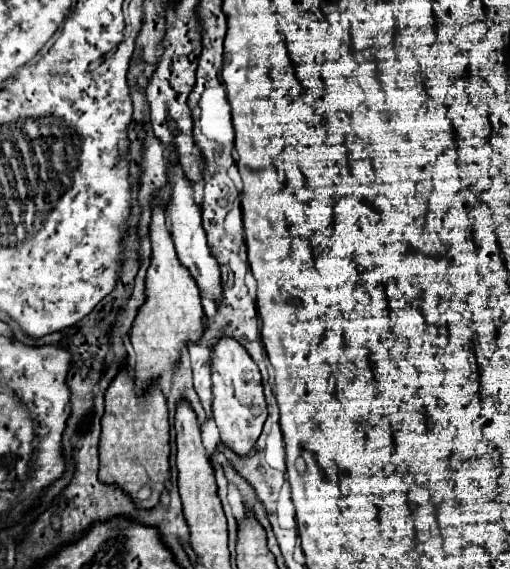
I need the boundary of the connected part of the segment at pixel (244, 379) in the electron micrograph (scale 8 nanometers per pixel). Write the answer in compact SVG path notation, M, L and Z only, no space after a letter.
M222 338L216 340L214 352L212 352L212 392L214 392L214 402L212 402L212 418L220 430L222 442L238 456L248 456L256 440L262 432L262 426L268 416L266 400L264 400L264 390L260 382L260 370L256 362L250 358L250 354L234 342L234 338Z

